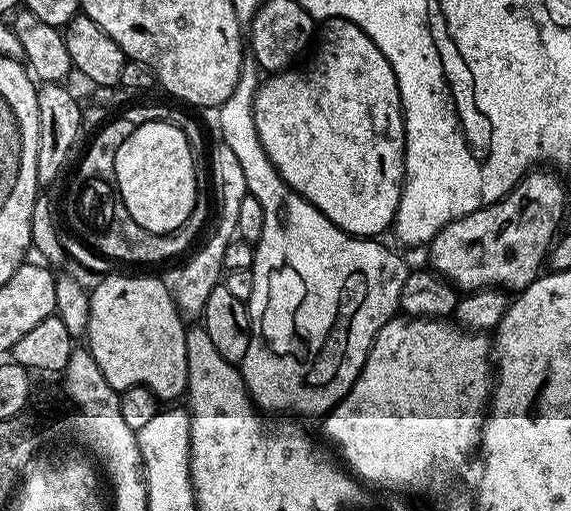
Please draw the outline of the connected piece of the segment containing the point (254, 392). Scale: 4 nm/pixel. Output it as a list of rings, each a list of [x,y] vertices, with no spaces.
[[[243,66],[242,76],[238,79],[238,84],[232,93],[232,97],[228,97],[228,101],[224,101],[222,106],[217,108],[216,111],[216,115],[218,115],[218,131],[222,134],[219,135],[221,142],[226,143],[228,149],[232,149],[234,156],[239,159],[240,169],[244,169],[246,190],[249,195],[256,197],[256,201],[260,201],[260,209],[263,210],[264,215],[264,229],[260,233],[254,248],[254,266],[252,268],[254,284],[252,285],[252,297],[248,304],[250,308],[250,344],[248,345],[248,353],[244,353],[242,358],[240,370],[242,372],[242,379],[246,383],[246,392],[254,400],[254,406],[263,412],[291,411],[294,415],[318,415],[317,417],[322,417],[329,413],[350,392],[356,377],[362,371],[362,366],[368,357],[370,347],[374,343],[374,338],[378,336],[380,329],[389,319],[395,318],[398,311],[398,302],[400,301],[400,289],[404,289],[406,275],[402,273],[390,275],[390,251],[388,248],[381,247],[378,241],[371,241],[369,238],[349,235],[347,231],[341,231],[333,221],[328,217],[324,217],[324,213],[320,213],[320,209],[316,209],[316,205],[312,205],[304,196],[296,193],[282,180],[280,173],[272,165],[272,161],[264,153],[256,133],[254,95],[258,92],[259,82],[259,72],[253,66]]]

